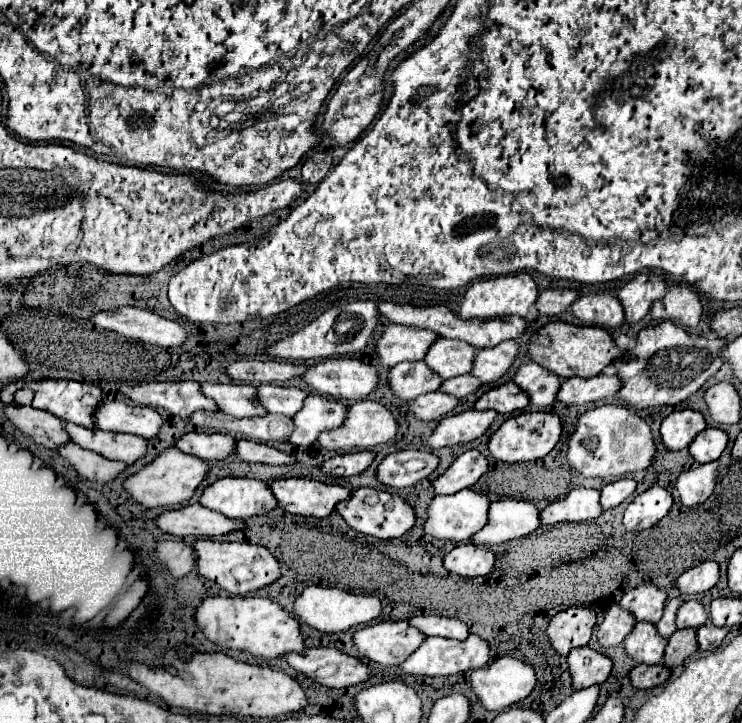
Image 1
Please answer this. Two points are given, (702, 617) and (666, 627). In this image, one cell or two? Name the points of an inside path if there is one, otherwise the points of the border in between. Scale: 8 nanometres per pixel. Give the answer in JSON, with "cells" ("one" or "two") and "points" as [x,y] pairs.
{"cells":"two","points":[[677,629],[676,614],[678,608],[680,608],[680,606],[685,602],[685,598]]}

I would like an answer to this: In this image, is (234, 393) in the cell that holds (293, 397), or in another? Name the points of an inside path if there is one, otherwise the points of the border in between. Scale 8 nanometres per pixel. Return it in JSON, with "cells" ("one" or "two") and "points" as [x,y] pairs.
{"cells":"two","points":[[257,387],[258,400],[262,403],[262,406],[264,406],[265,411],[268,411],[269,413]]}

